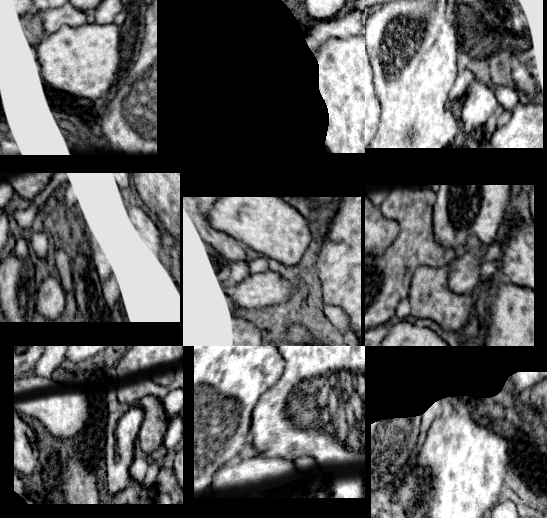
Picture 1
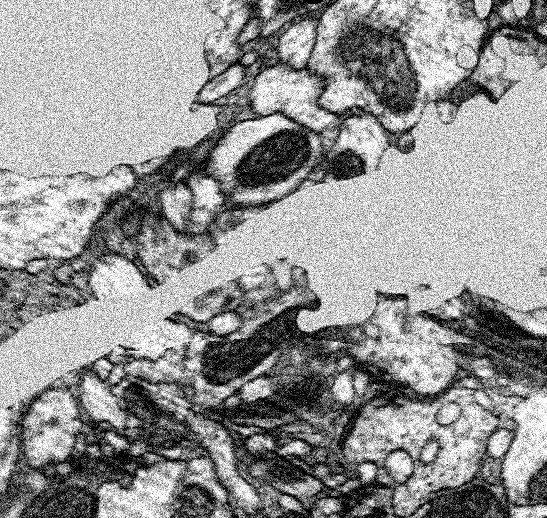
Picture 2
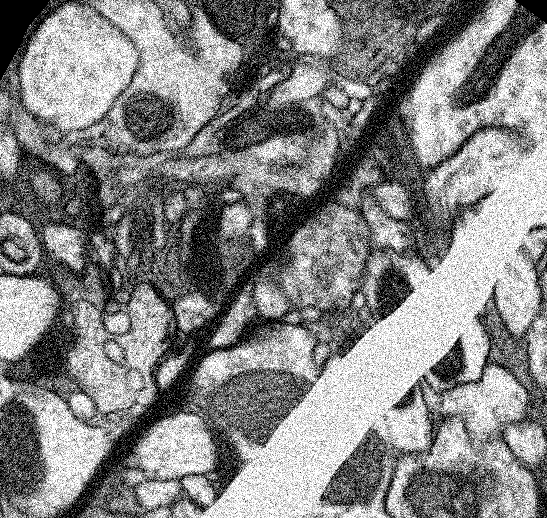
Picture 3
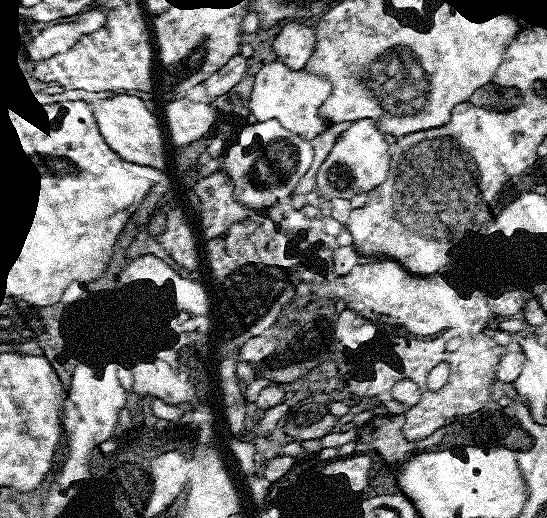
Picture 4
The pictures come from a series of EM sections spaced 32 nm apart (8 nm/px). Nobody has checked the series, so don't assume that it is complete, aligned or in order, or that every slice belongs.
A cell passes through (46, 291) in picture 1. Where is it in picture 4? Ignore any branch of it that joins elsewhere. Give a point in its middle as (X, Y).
(270, 396)

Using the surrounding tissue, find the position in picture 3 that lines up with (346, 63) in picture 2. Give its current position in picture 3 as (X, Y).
(472, 463)

